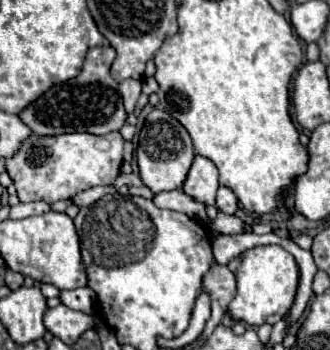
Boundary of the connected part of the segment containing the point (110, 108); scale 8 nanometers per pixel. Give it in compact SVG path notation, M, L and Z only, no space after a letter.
M111 45L89 49L81 73L65 83L53 85L31 105L27 105L19 113L19 119L37 135L61 135L75 131L105 135L111 131L119 131L125 125L127 113L119 95L119 85L109 75L109 67L113 59L115 59L115 49Z

